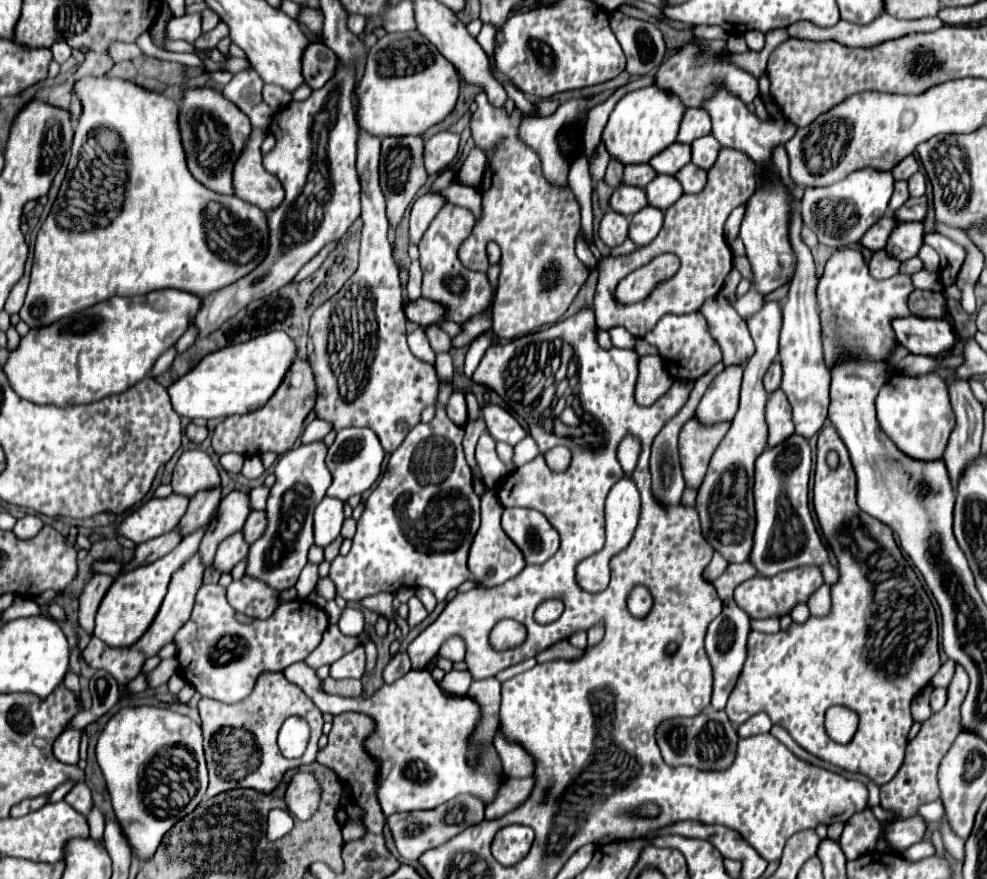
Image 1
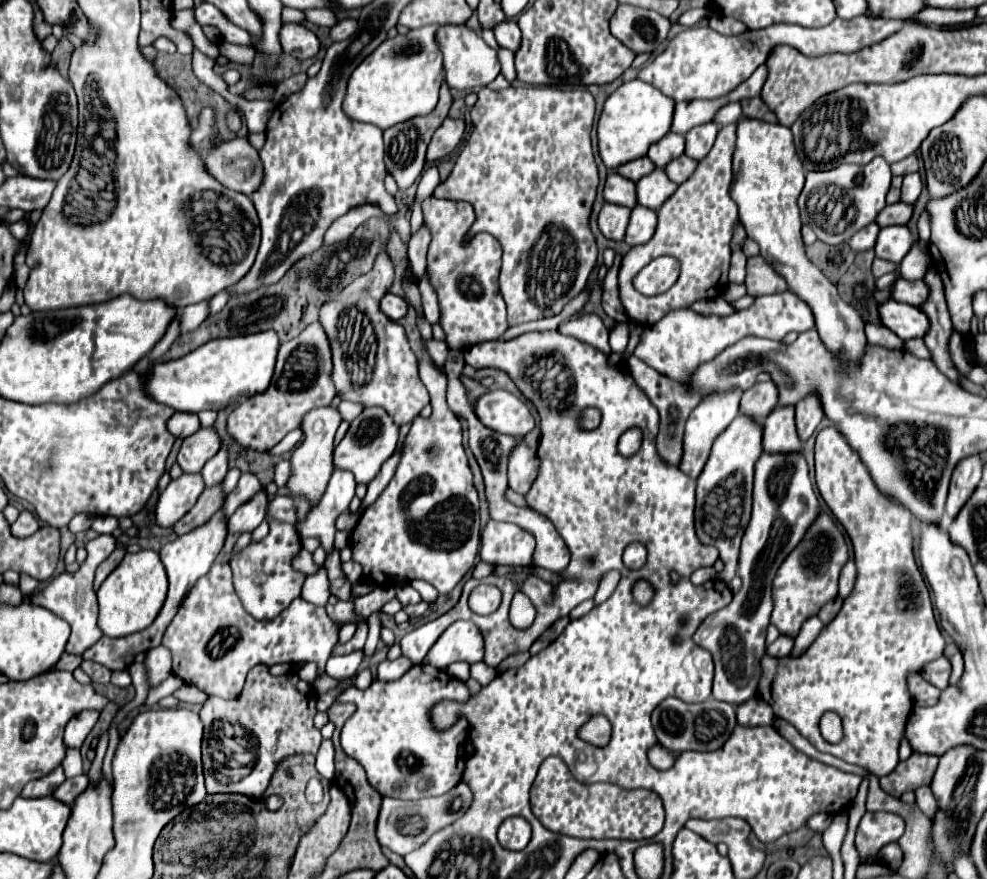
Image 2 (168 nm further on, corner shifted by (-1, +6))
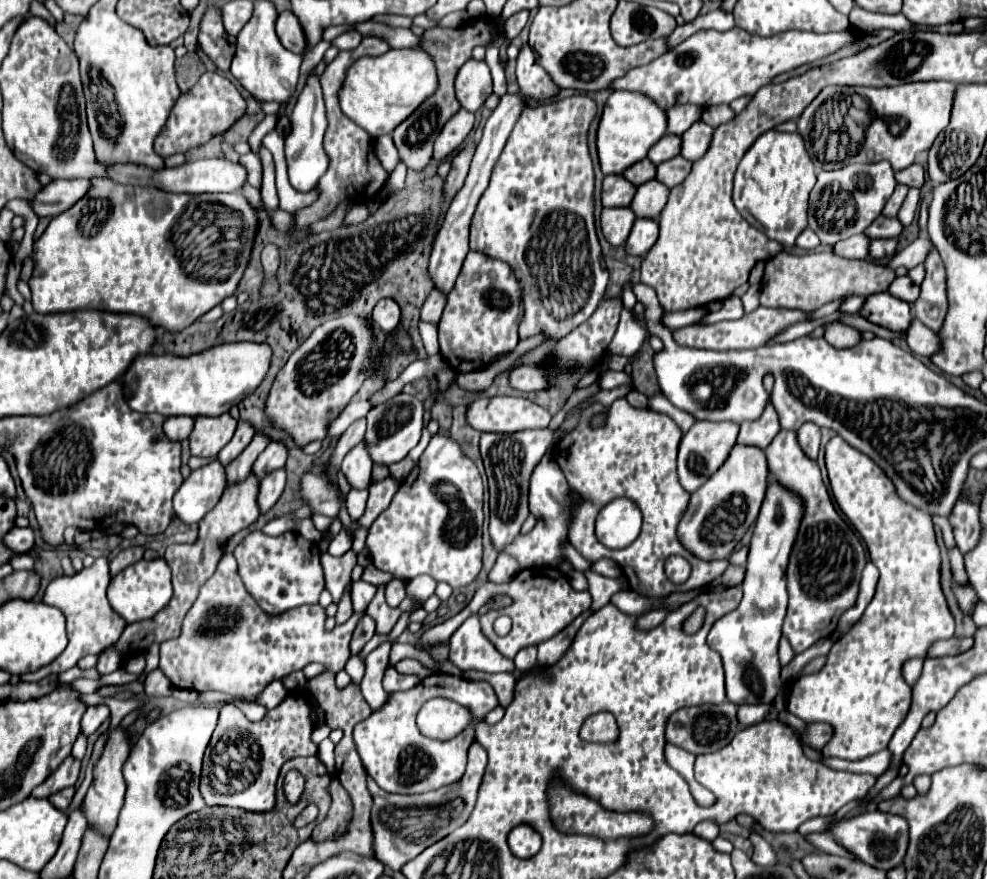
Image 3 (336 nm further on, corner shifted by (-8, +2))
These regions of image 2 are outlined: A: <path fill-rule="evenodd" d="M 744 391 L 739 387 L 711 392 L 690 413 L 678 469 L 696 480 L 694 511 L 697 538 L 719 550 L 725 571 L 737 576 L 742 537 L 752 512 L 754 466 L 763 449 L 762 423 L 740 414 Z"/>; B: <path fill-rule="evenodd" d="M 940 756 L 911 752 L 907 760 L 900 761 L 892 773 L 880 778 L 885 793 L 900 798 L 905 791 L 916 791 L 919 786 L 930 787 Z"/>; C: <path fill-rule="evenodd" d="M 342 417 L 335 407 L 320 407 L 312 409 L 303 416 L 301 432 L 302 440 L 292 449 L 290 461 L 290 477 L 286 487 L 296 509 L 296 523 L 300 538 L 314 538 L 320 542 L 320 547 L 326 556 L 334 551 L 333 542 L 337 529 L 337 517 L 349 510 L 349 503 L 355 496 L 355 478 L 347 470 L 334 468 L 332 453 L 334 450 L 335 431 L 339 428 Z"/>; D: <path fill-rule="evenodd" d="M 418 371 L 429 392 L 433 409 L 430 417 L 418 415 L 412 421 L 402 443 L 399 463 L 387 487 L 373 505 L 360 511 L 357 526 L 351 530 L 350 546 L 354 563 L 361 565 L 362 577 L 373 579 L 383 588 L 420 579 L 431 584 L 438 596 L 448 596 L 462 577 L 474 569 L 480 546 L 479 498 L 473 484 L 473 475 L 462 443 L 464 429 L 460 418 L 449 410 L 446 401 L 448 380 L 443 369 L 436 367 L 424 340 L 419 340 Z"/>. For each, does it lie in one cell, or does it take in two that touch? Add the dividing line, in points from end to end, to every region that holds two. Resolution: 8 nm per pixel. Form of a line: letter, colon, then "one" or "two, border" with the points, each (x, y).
A: two, border (739, 413), (712, 442), (702, 471), (696, 480)
B: one
C: two, border (334, 468), (318, 501), (297, 528)
D: one

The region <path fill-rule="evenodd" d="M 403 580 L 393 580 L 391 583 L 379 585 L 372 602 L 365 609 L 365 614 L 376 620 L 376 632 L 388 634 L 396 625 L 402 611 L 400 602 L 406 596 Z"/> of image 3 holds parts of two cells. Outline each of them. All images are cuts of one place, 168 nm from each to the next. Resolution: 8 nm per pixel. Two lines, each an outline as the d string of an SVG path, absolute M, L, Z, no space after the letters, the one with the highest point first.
M393 580L391 583L387 583L387 588L385 589L385 599L389 606L399 607L400 602L404 600L406 596L406 589L404 589L405 584L403 580Z
M387 584L379 585L372 602L365 609L365 614L376 620L376 632L379 634L388 634L396 625L402 611L398 607L392 608L385 599L385 589Z

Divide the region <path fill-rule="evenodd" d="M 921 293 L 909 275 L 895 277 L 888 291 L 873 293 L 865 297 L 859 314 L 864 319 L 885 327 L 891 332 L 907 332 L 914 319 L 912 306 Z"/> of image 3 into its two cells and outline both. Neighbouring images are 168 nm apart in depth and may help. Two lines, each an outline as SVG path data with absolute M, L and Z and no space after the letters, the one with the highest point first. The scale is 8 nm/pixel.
M909 275L899 276L895 277L894 281L892 281L888 292L894 295L894 297L906 301L912 307L914 302L917 301L919 293L921 293L921 286L915 285Z
M888 291L865 297L859 314L870 323L899 333L907 332L911 320L914 319L911 305Z

